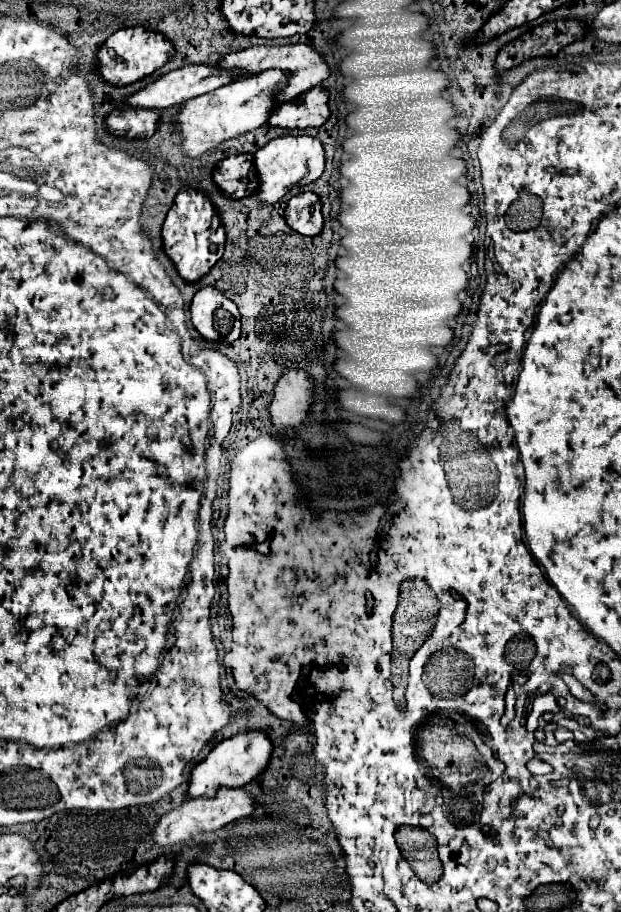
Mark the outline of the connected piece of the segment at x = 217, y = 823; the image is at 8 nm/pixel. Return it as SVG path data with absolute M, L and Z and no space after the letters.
M219 789L219 793L213 799L191 799L181 803L177 809L165 813L155 829L151 831L151 843L157 847L167 847L167 845L175 845L175 843L185 843L191 841L193 837L201 835L201 833L211 833L221 829L227 823L233 823L237 819L243 819L247 815L251 815L253 811L253 799L249 797L247 791L243 789Z

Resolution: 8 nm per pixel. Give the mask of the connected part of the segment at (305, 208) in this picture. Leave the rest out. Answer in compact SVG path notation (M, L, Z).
M311 191L293 195L285 207L285 221L293 231L301 235L307 235L307 237L319 235L323 229L319 197Z

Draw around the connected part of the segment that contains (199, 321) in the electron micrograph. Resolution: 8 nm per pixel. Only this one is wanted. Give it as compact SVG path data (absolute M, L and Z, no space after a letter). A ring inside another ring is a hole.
M203 287L195 293L191 303L191 323L205 341L215 341L219 337L219 331L215 329L215 313L221 309L229 315L239 315L237 305L221 295L217 289Z

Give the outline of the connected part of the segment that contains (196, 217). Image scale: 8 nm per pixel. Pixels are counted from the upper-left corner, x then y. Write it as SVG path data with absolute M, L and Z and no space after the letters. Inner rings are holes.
M181 189L177 193L175 203L165 217L161 239L165 255L187 283L197 283L201 277L205 277L217 259L221 259L225 249L225 231L215 207L207 197L203 197L203 193L195 193L193 189Z

